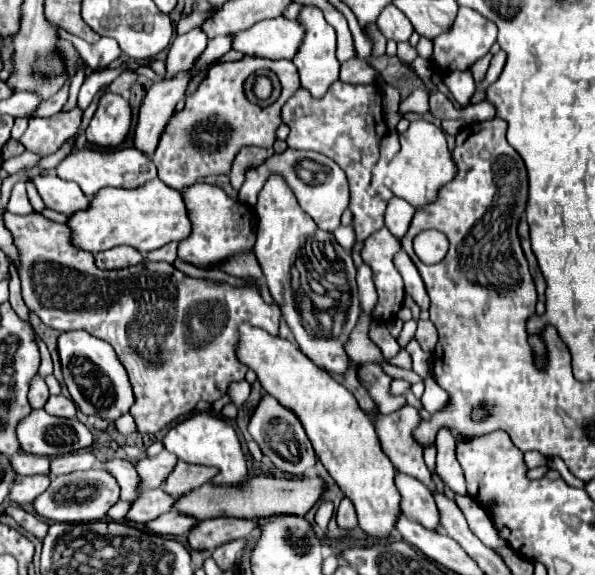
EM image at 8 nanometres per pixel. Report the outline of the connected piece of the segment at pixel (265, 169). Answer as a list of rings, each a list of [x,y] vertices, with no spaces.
[[[291,148],[283,154],[273,154],[263,166],[247,172],[247,180],[241,186],[239,200],[249,206],[255,206],[257,192],[261,190],[261,186],[273,172],[281,174],[287,180],[287,184],[291,186],[291,190],[295,192],[295,196],[299,200],[299,206],[315,220],[315,224],[321,230],[333,232],[341,224],[339,222],[341,214],[349,206],[349,184],[347,184],[345,172],[331,158],[327,158],[319,152],[303,152],[303,150],[291,150]]]

